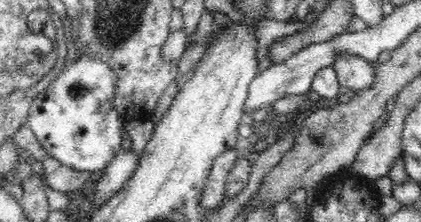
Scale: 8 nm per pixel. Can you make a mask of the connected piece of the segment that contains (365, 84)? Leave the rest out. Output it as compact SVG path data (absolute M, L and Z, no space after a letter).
M349 54L339 55L331 68L337 73L339 86L349 87L355 93L371 90L375 82L376 69L365 58Z

